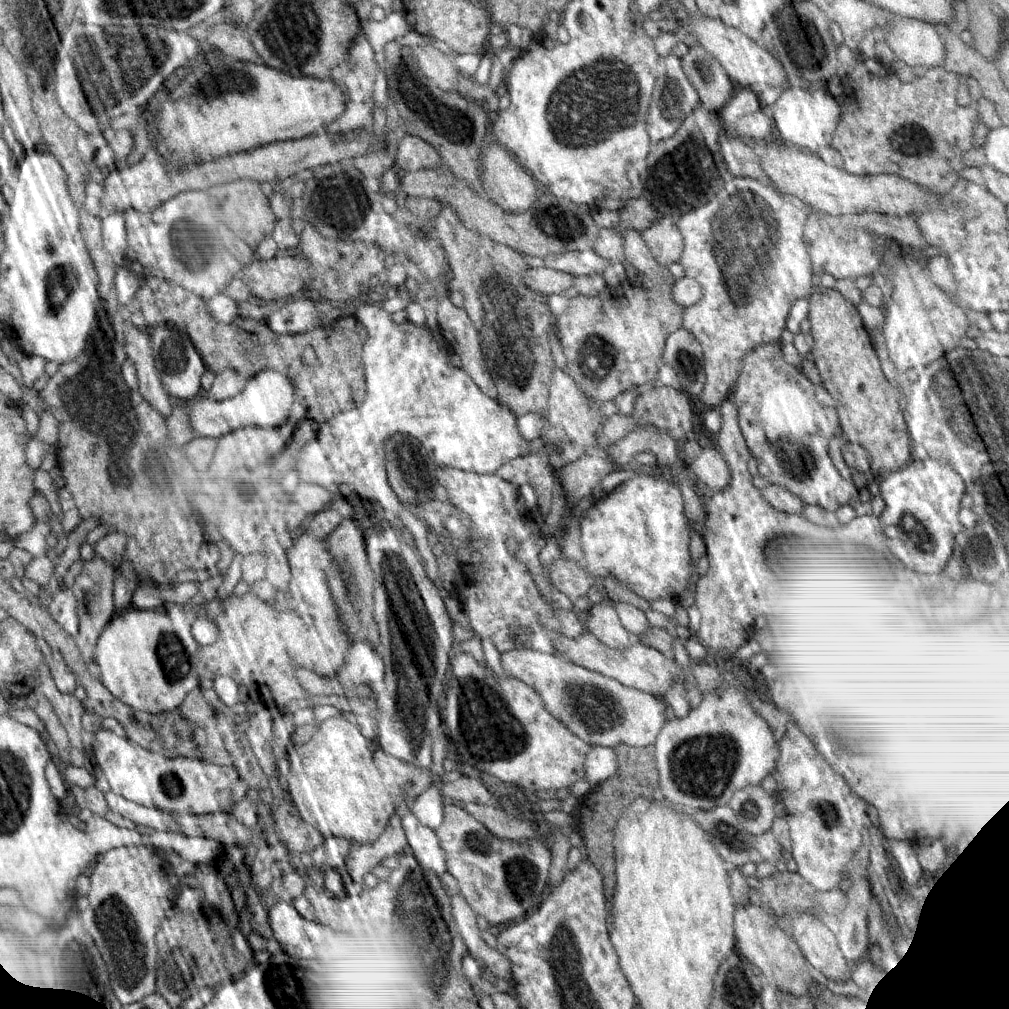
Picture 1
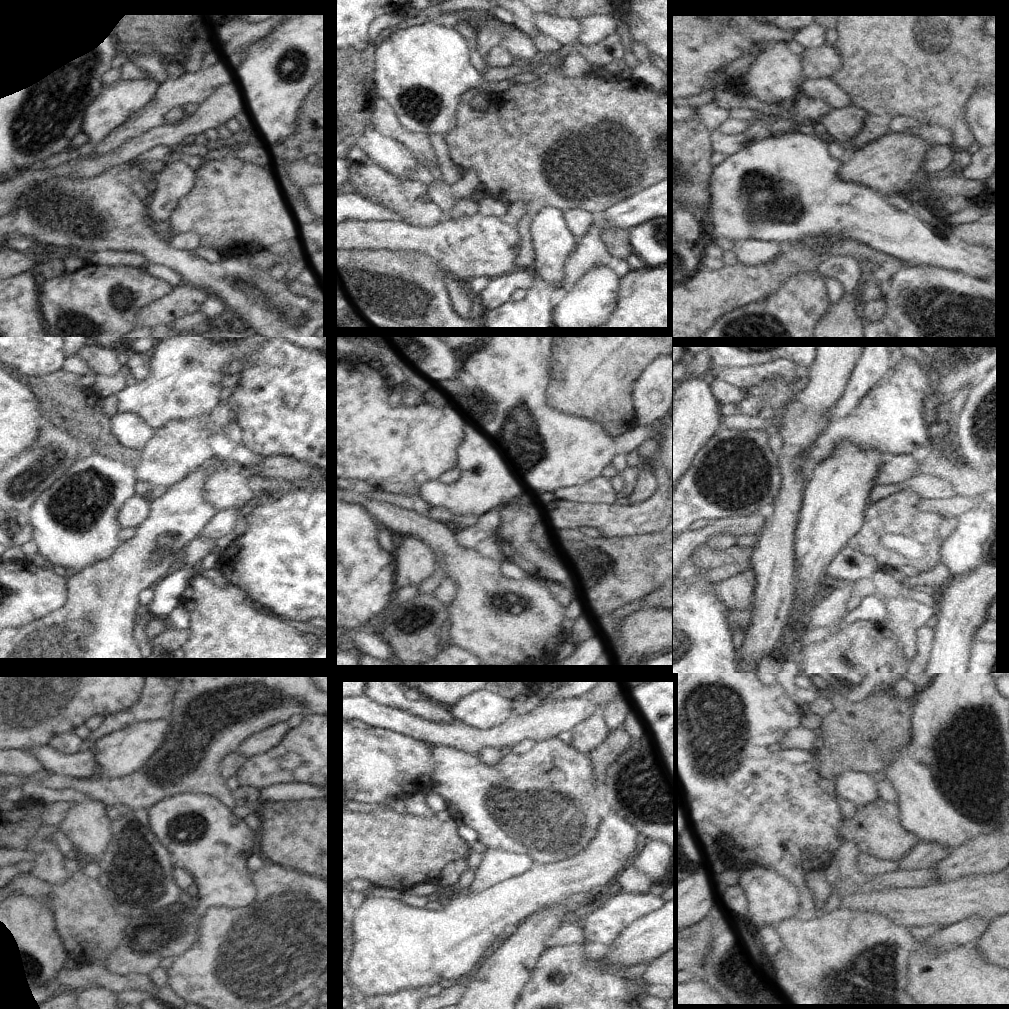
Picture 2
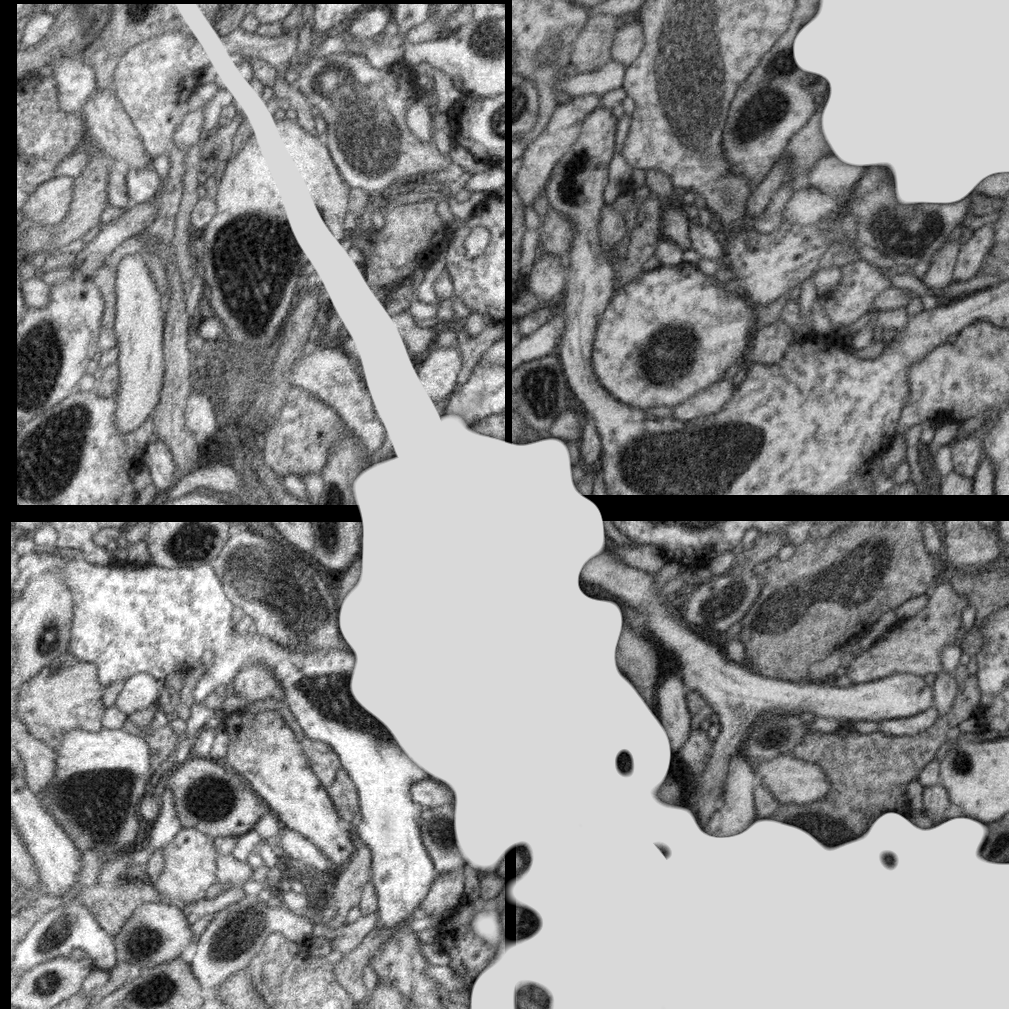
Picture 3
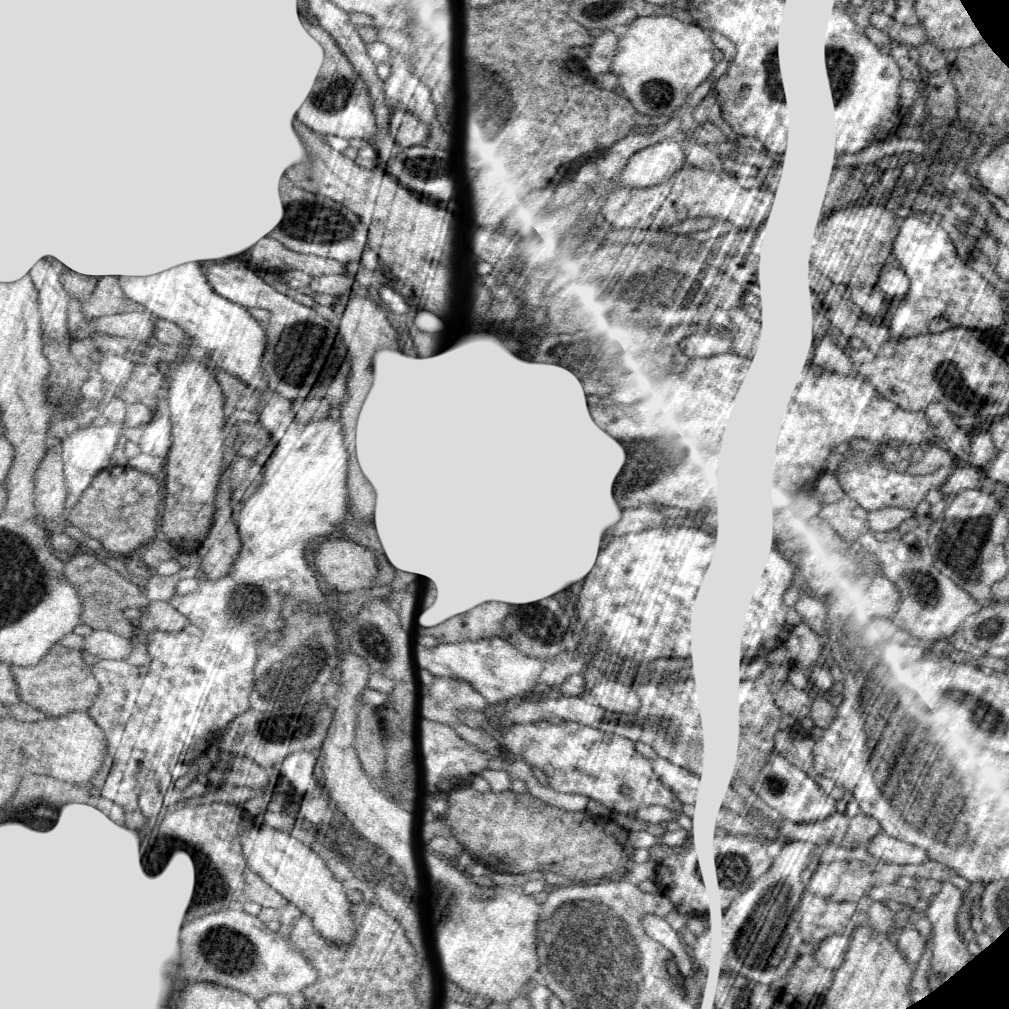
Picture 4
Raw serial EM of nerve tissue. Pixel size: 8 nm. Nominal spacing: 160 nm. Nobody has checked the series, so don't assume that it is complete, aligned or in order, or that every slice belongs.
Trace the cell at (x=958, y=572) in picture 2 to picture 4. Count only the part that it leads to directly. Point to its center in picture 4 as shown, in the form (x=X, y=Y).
(x=53, y=299)

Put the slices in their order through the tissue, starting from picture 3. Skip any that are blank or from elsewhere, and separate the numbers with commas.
3, 4, 2, 1

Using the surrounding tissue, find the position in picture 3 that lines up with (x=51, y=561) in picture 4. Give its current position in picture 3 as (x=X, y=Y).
(x=132, y=798)

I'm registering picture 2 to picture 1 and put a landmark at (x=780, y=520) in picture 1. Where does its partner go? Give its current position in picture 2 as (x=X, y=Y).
(x=264, y=713)

